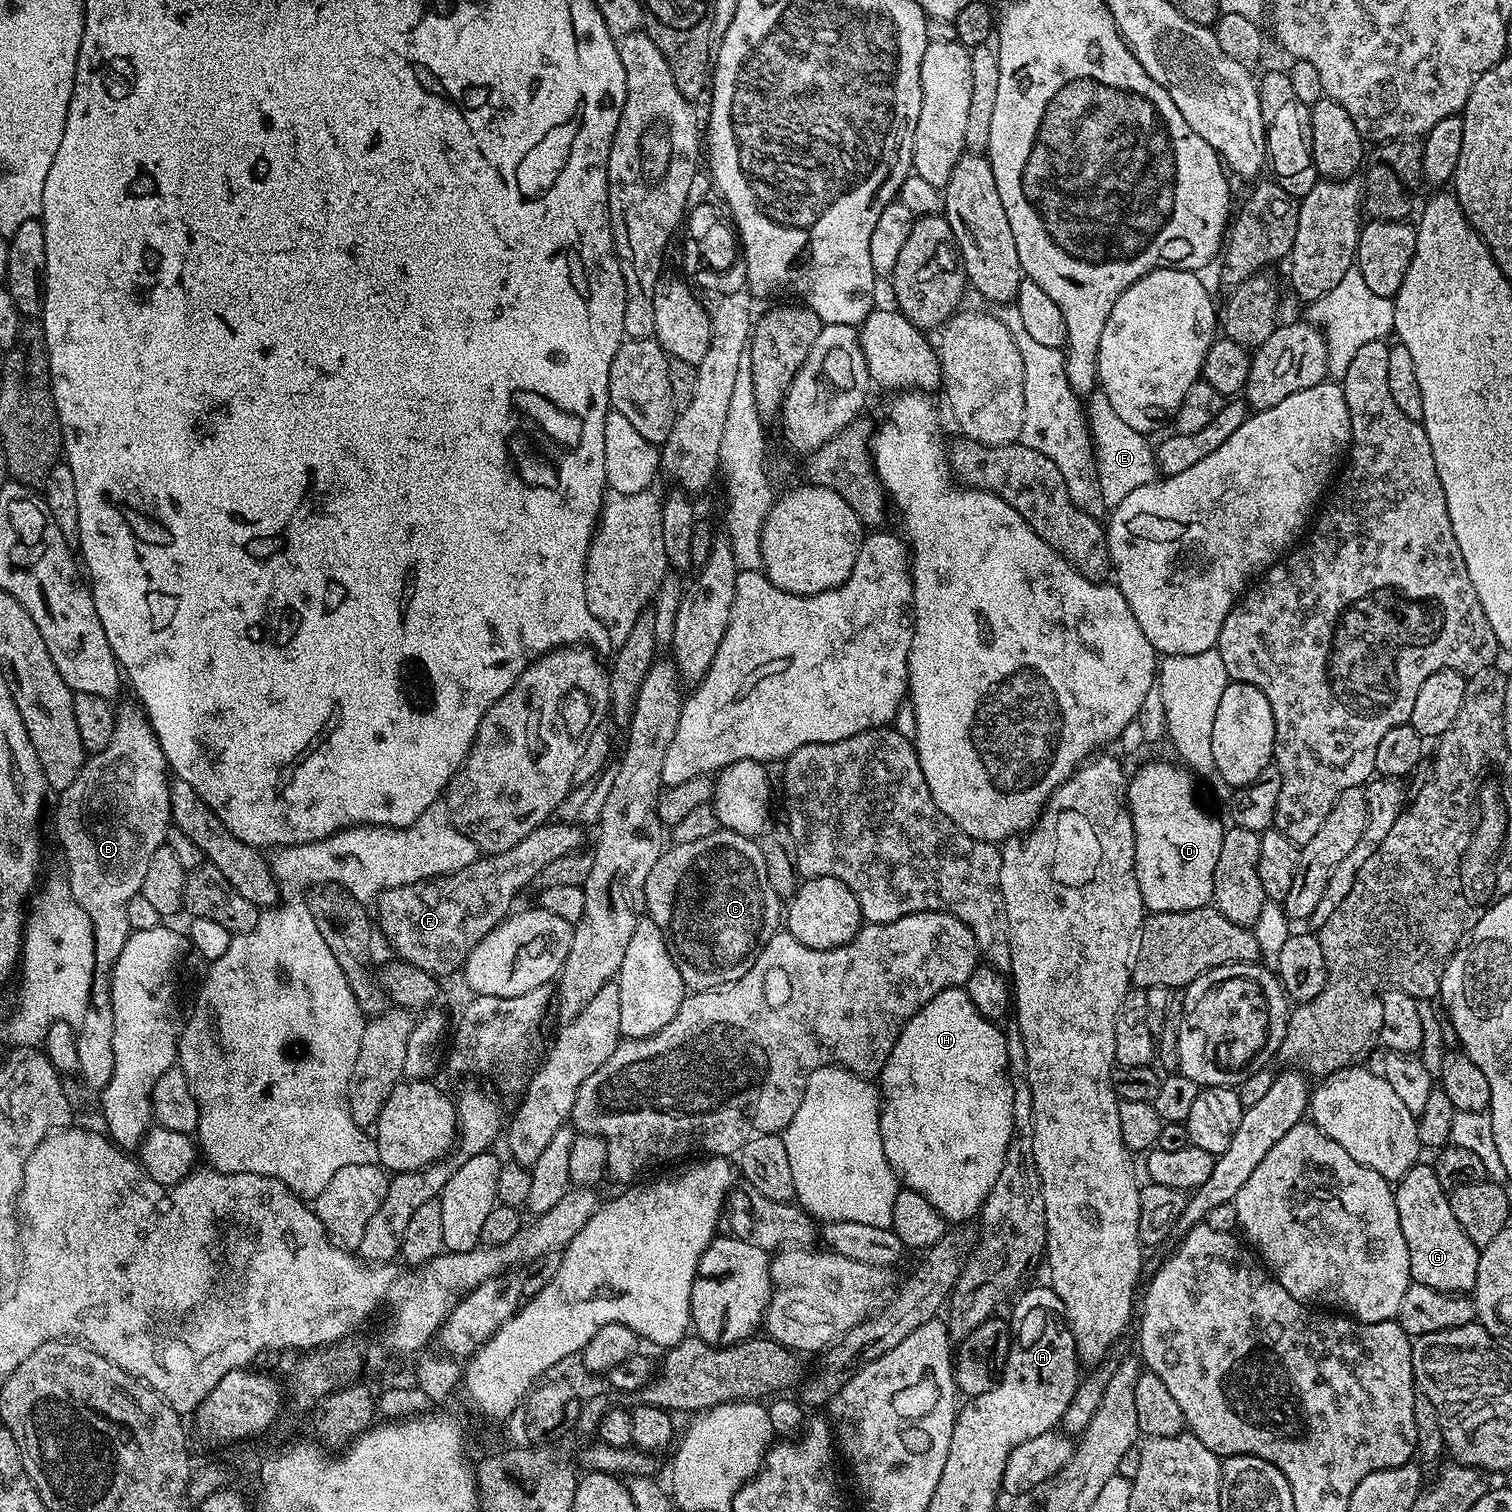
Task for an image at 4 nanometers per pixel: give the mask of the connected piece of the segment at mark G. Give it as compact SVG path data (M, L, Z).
M1418 1162L1404 1177L1395 1181L1394 1191L1398 1222L1402 1222L1402 1238L1406 1238L1406 1250L1410 1250L1410 1274L1413 1281L1439 1292L1471 1293L1478 1278L1480 1249L1474 1246L1474 1242L1470 1242L1470 1238L1466 1238L1462 1226L1458 1226L1458 1218L1454 1218L1454 1210L1450 1210L1449 1193L1438 1182L1438 1174L1434 1174L1431 1163Z

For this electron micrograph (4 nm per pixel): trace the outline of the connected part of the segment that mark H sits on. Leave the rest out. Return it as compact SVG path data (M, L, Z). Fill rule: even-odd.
M963 987L942 990L918 1014L904 1024L894 1042L894 1050L890 1050L890 1058L886 1058L886 1066L878 1077L878 1091L882 1097L880 1110L880 1133L882 1134L882 1150L892 1167L892 1173L903 1187L914 1190L942 1214L949 1225L960 1226L971 1218L979 1217L980 1207L986 1202L990 1190L994 1190L994 1182L998 1182L998 1174L1002 1171L1002 1162L1006 1158L1006 1146L1010 1146L1010 1138L1014 1130L1014 1090L1012 1077L1008 1071L1008 1038L1003 1031L999 1032L997 1025L991 1020L982 1018L978 1010L974 1010L974 1002L970 1002Z

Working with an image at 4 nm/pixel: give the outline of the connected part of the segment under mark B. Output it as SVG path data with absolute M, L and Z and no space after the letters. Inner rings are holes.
M134 706L134 708L119 709L114 738L110 738L110 746L106 746L106 750L101 752L91 753L85 759L78 778L74 778L74 782L70 782L70 786L66 786L66 790L59 793L60 805L56 808L56 836L60 839L61 846L64 847L64 860L68 863L68 869L66 869L68 885L72 891L72 897L78 902L78 906L82 906L82 910L86 910L86 914L90 914L90 922L96 939L97 969L110 970L114 966L118 954L122 954L122 946L126 946L126 938L130 931L128 919L126 918L126 906L130 906L130 898L141 895L146 870L150 867L150 858L154 858L154 850L165 847L168 830L172 824L171 790L169 785L170 767L167 757L164 756L164 750L160 745L159 738L153 732L147 716L142 714L139 707Z

